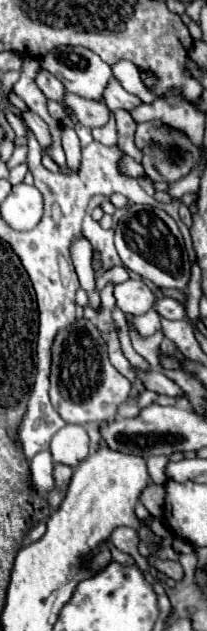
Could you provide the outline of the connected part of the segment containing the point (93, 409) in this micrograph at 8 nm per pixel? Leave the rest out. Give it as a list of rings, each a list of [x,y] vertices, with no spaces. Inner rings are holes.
[[[81,317],[71,327],[65,327],[55,337],[55,343],[51,347],[51,389],[49,397],[57,413],[67,423],[97,423],[113,419],[117,413],[117,405],[127,401],[127,395],[131,391],[131,381],[123,377],[107,357],[107,343],[101,337],[99,329],[93,321]]]

